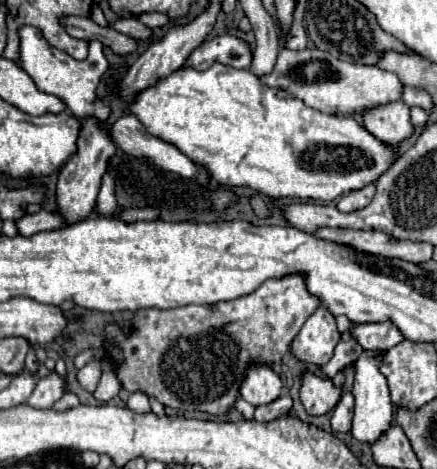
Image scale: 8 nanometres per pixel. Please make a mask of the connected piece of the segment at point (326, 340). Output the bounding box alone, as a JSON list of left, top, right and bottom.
[292,306,340,366]

